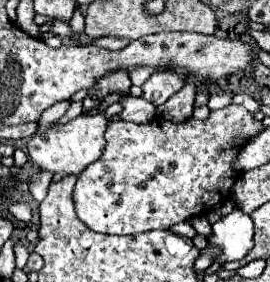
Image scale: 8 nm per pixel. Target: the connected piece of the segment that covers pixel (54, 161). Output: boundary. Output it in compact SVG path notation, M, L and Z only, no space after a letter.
M83 113L63 127L53 127L53 129L47 129L43 133L37 133L27 143L29 161L41 171L79 175L87 165L91 165L93 161L97 161L101 157L101 151L105 147L103 135L105 135L107 123L109 121L105 119L103 113L97 113L97 115L85 115Z

